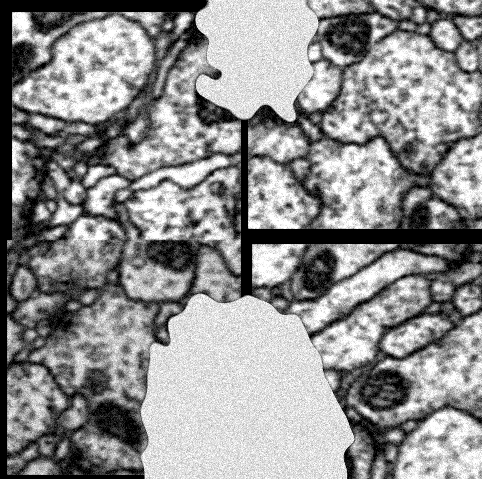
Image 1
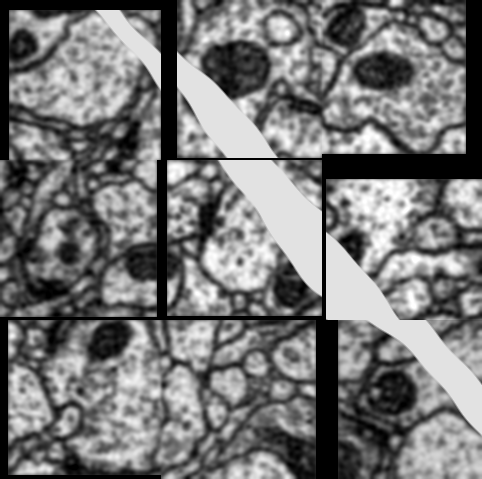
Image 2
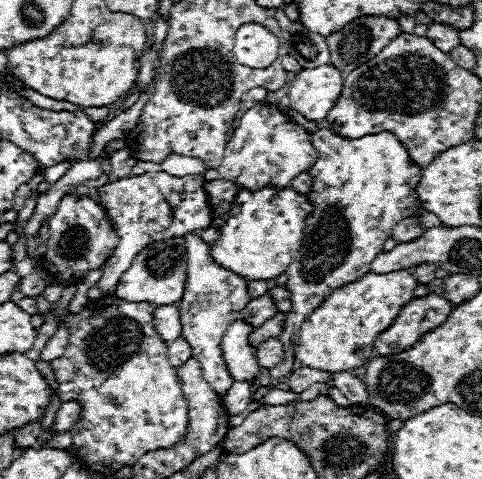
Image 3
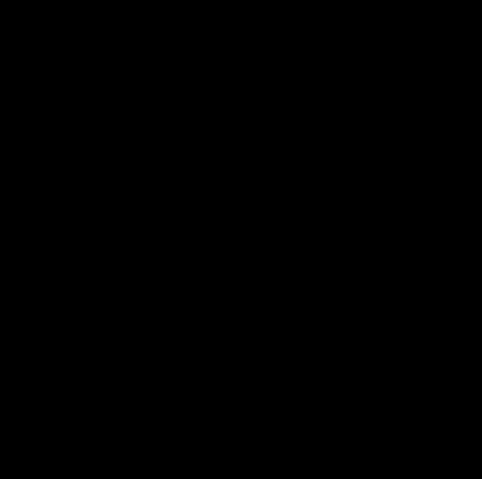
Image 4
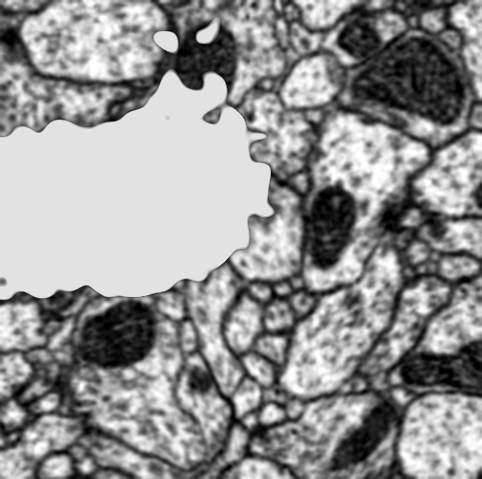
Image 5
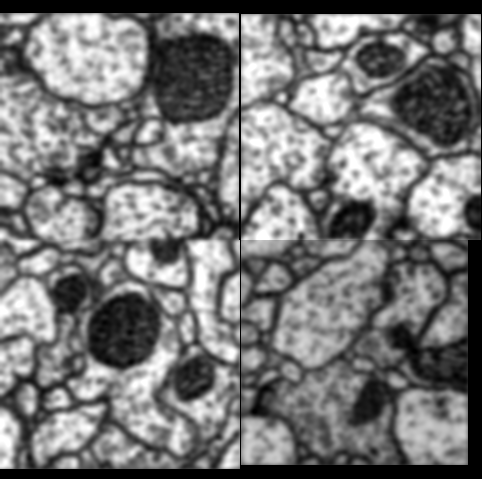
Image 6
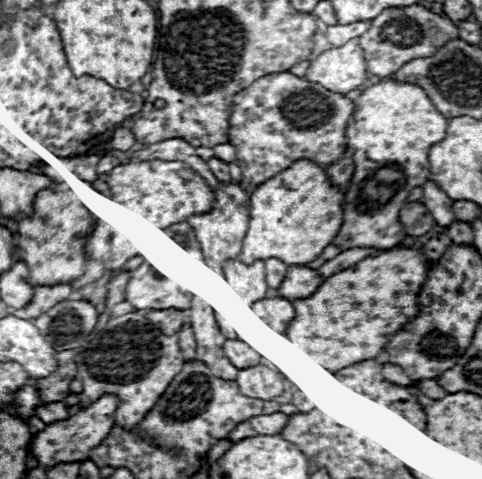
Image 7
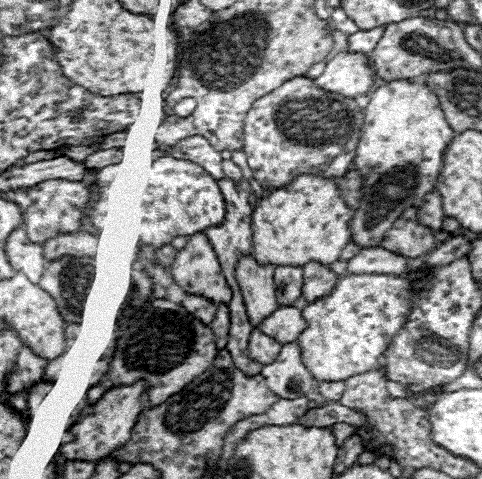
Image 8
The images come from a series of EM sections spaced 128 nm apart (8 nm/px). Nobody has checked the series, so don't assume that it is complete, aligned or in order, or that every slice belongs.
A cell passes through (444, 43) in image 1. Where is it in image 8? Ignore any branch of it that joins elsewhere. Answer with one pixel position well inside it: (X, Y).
(459, 11)

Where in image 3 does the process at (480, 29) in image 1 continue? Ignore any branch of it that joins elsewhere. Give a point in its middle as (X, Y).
(460, 17)

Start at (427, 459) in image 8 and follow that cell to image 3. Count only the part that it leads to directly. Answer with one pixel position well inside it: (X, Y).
(336, 447)

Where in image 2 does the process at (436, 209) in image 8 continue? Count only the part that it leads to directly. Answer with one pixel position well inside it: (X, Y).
(443, 288)

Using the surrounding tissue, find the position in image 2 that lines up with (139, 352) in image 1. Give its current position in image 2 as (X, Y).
(131, 359)

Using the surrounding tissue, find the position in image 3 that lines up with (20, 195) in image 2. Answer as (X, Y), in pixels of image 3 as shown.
(34, 189)

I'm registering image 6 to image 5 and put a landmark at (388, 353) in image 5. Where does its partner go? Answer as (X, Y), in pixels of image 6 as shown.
(381, 339)

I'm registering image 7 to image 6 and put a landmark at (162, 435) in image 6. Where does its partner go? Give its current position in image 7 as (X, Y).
(162, 450)

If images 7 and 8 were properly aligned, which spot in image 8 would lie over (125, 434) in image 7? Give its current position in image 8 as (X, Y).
(139, 439)

